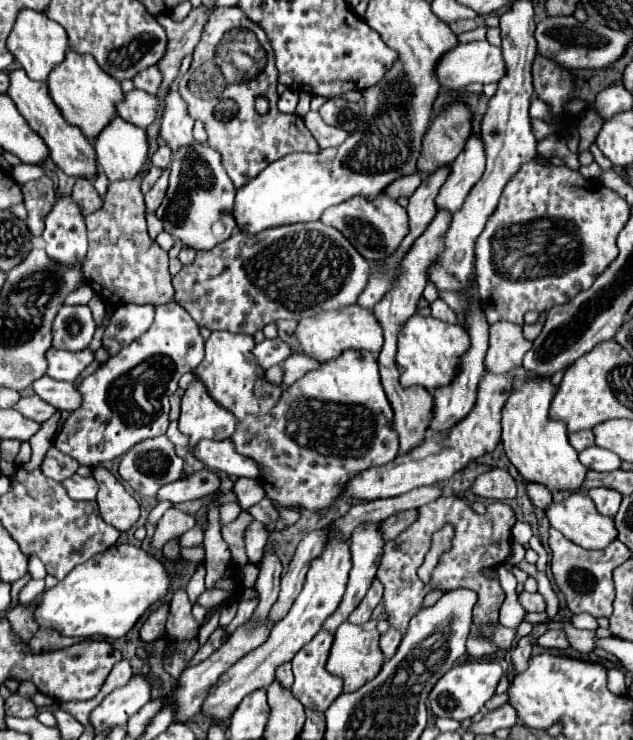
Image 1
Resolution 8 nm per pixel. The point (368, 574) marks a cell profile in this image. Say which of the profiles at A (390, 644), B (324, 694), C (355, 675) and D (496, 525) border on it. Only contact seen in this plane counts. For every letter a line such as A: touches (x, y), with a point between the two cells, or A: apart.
A: apart
B: touches (327, 631)
C: touches (339, 626)
D: touches (381, 559)

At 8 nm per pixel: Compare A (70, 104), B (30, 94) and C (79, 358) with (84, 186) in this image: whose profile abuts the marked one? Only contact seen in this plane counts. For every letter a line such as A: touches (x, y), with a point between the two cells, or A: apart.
A: apart
B: touches (85, 179)
C: apart

